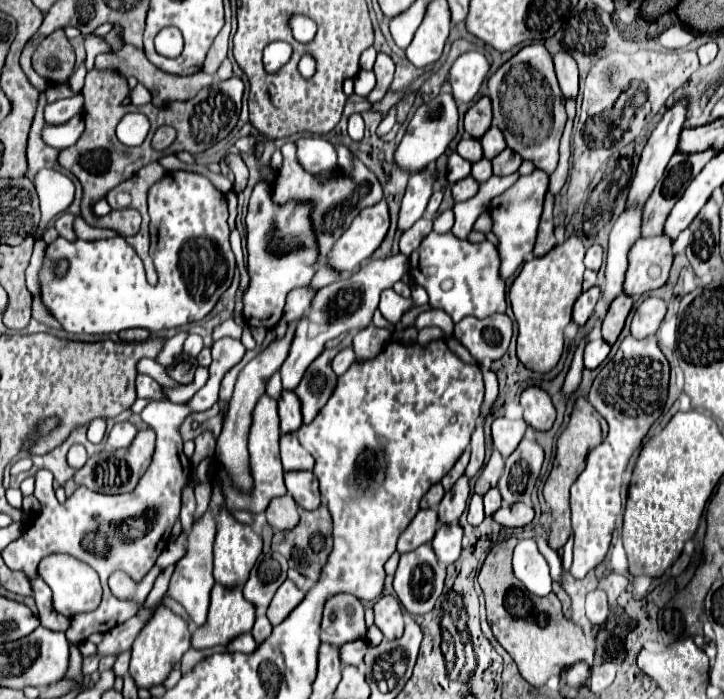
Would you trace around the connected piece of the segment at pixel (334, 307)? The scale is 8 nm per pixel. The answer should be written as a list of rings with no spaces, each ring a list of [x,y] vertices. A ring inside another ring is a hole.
[[[404,253],[388,255],[384,259],[370,259],[348,279],[342,277],[342,279],[322,287],[314,295],[308,313],[298,321],[296,333],[294,333],[294,339],[290,345],[290,353],[280,367],[284,389],[294,389],[300,383],[304,371],[324,351],[324,345],[326,345],[326,341],[330,341],[330,337],[338,337],[352,329],[368,327],[372,323],[372,315],[378,307],[380,293],[384,289],[390,289],[396,281],[400,281],[402,275],[406,273],[406,269],[408,269],[408,257]]]

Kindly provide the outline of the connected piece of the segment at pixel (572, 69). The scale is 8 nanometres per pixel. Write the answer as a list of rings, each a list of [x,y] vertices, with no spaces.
[[[560,51],[554,57],[554,69],[556,69],[556,77],[560,83],[560,89],[564,93],[564,97],[576,97],[578,95],[578,65],[572,59],[570,53]]]

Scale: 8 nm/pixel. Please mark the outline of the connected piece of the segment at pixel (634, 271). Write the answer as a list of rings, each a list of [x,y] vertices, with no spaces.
[[[658,235],[656,239],[638,239],[628,253],[628,269],[624,275],[624,293],[640,297],[646,291],[666,283],[672,267],[672,243]]]

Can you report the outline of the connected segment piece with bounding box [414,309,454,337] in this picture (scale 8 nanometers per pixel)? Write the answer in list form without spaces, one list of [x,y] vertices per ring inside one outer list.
[[[440,309],[424,311],[424,313],[420,313],[420,315],[414,319],[414,329],[424,329],[424,327],[430,327],[430,325],[442,329],[442,333],[444,333],[446,337],[452,337],[454,323],[452,323],[452,319],[450,319],[444,311],[440,311]]]

